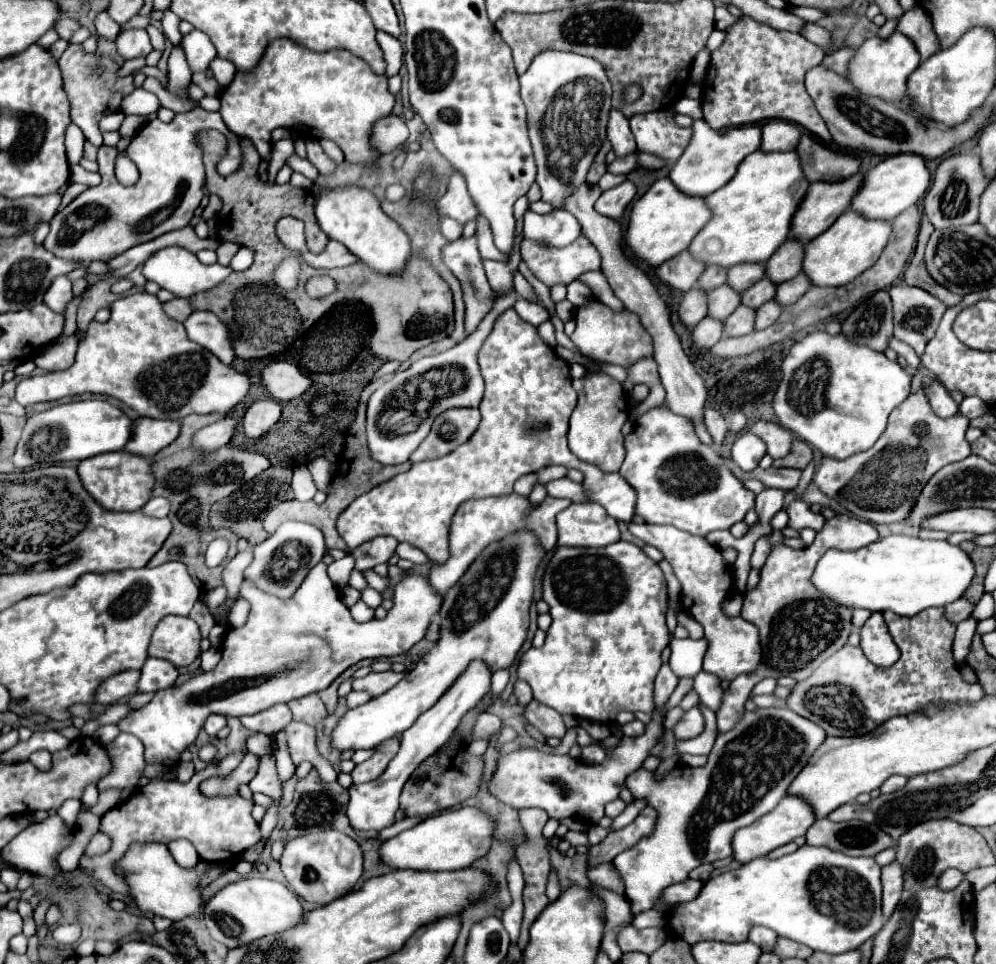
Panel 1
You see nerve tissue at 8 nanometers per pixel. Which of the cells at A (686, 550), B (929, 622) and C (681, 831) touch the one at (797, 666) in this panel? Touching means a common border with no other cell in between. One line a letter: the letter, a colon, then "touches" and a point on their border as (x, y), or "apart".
A: touches (759, 645)
B: touches (823, 662)
C: touches (734, 725)

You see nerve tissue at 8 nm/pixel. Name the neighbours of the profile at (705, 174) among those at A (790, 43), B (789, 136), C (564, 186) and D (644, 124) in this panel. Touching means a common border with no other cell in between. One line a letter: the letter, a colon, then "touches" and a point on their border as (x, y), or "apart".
A: touches (728, 127)
B: touches (761, 136)
C: apart
D: touches (687, 144)

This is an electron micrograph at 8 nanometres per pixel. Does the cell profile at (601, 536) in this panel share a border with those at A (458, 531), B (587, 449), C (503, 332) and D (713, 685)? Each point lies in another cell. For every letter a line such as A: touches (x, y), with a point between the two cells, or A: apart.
A: touches (556, 522)
B: apart
C: touches (605, 509)
D: apart

